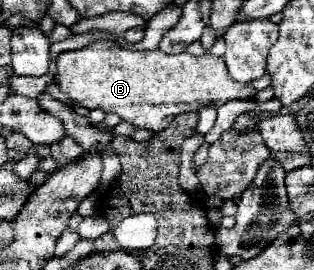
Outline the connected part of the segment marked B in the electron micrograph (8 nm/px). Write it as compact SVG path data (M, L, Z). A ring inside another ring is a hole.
M100 40L94 42L92 46L84 50L74 50L74 52L62 52L58 56L58 68L56 68L56 84L60 86L62 92L72 96L76 104L88 108L88 110L104 110L104 112L114 112L122 116L124 122L130 122L136 128L144 128L150 132L160 132L164 130L178 114L184 112L198 112L200 108L206 106L222 106L230 100L254 100L258 90L252 84L240 84L234 82L226 70L224 58L212 56L210 52L202 56L192 56L190 52L182 54L164 54L162 50L142 50L142 52L130 52L118 48L110 40Z

